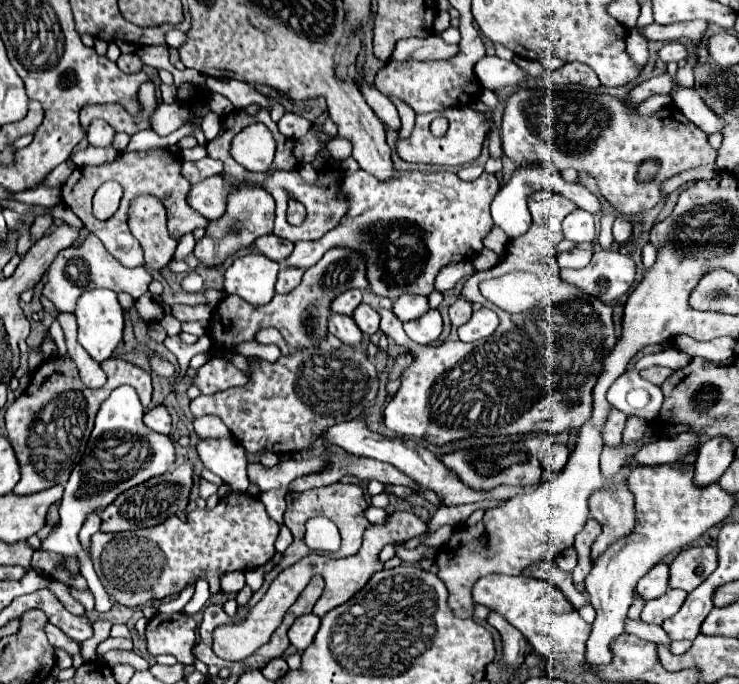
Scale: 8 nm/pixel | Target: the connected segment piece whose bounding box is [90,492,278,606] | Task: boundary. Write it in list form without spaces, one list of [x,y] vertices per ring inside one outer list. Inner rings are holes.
[[[230,492],[228,496],[220,498],[218,506],[212,510],[194,510],[188,512],[186,522],[178,520],[178,516],[170,516],[162,524],[154,528],[144,528],[144,530],[134,530],[134,532],[96,532],[92,536],[92,562],[94,570],[106,588],[106,592],[112,596],[116,604],[124,606],[140,606],[152,600],[162,600],[166,596],[178,594],[184,590],[184,586],[190,582],[190,578],[198,578],[202,572],[210,576],[210,590],[218,592],[220,586],[220,576],[224,572],[232,570],[254,570],[256,566],[264,566],[266,562],[272,560],[276,554],[274,542],[278,536],[278,524],[266,514],[264,504],[250,494],[240,494],[240,492]]]

